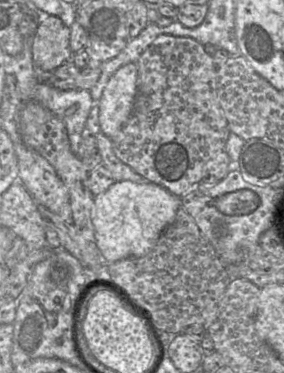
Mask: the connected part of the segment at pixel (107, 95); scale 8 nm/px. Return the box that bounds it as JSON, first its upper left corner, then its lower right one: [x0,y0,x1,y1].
[98,62,137,137]

